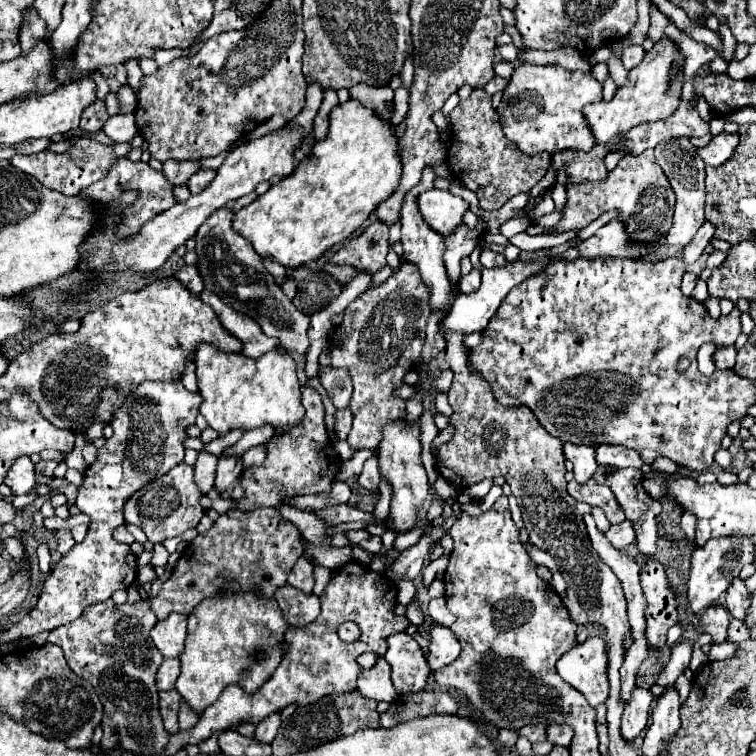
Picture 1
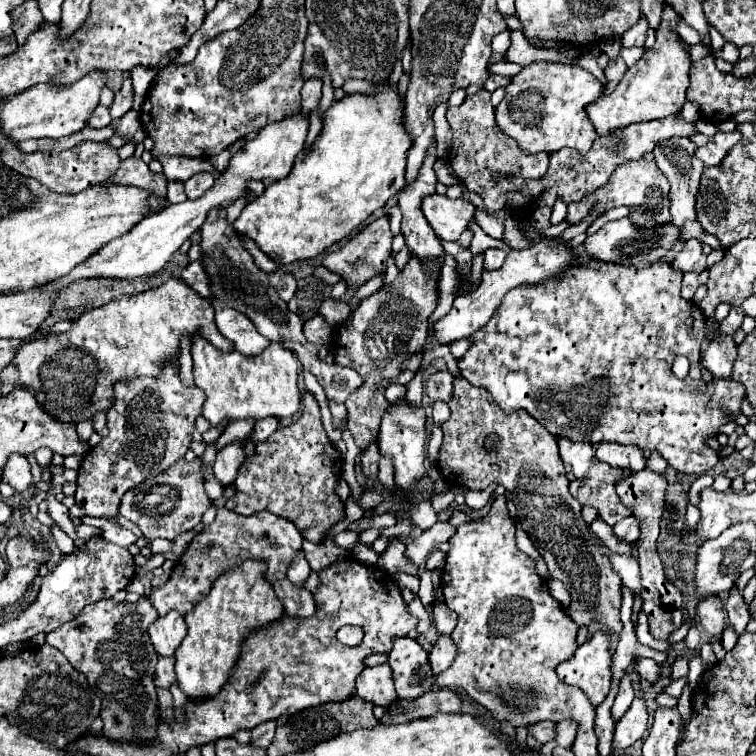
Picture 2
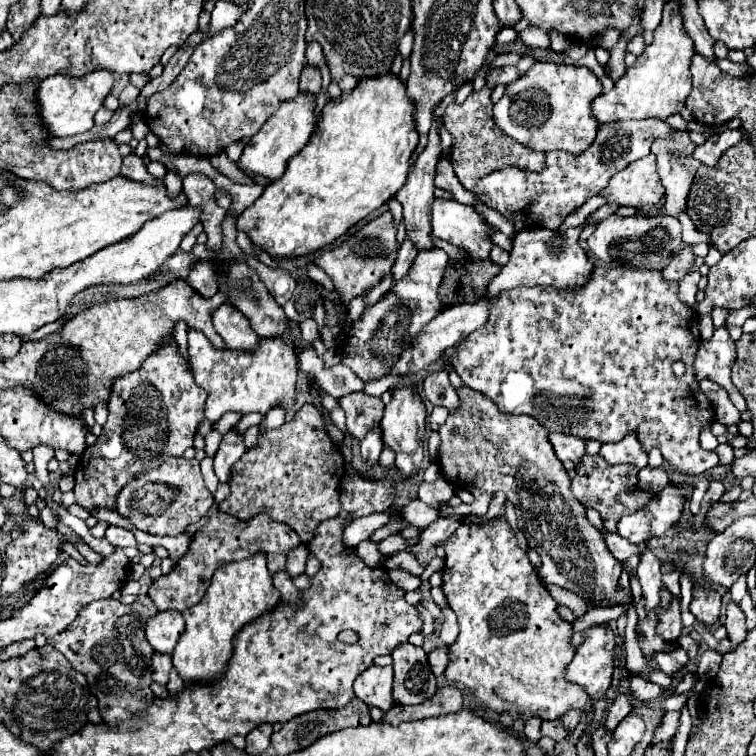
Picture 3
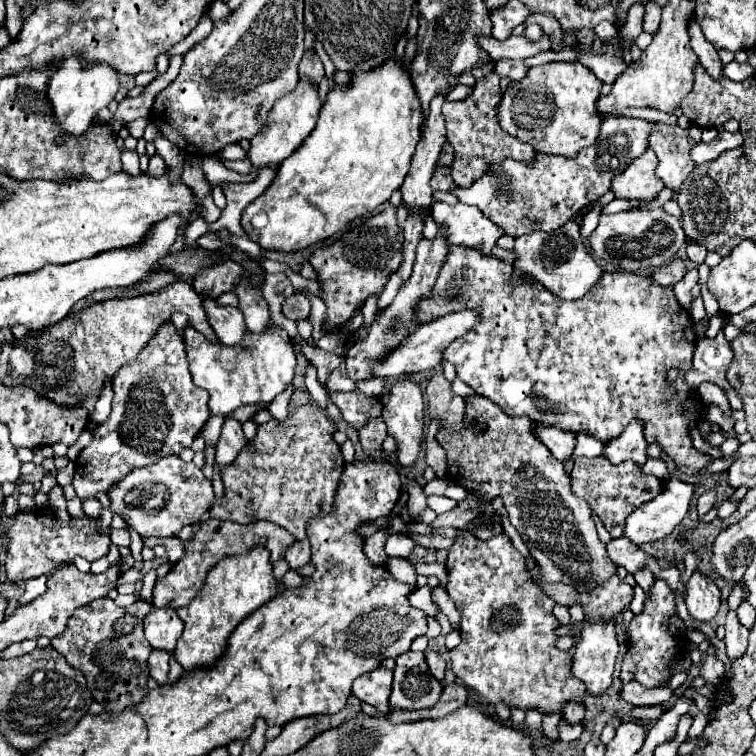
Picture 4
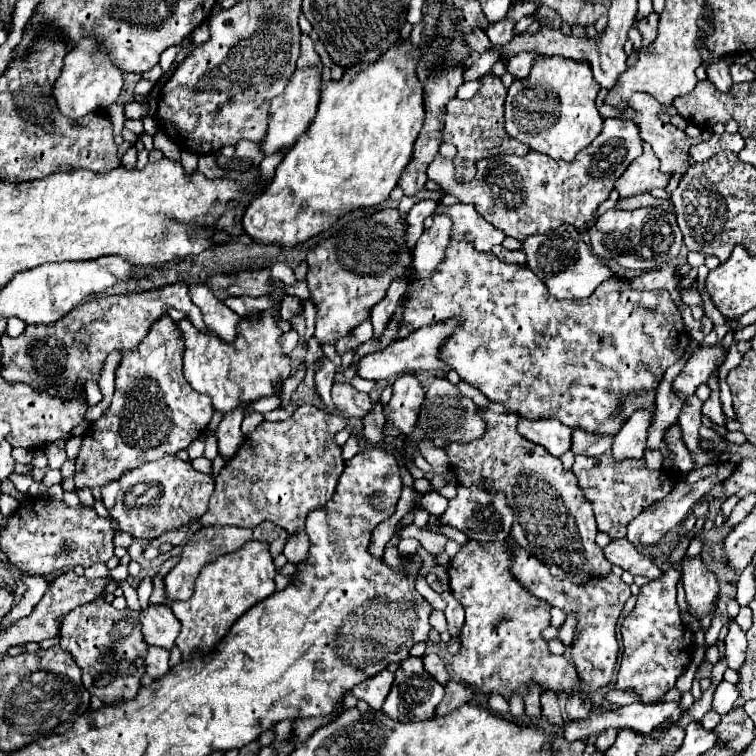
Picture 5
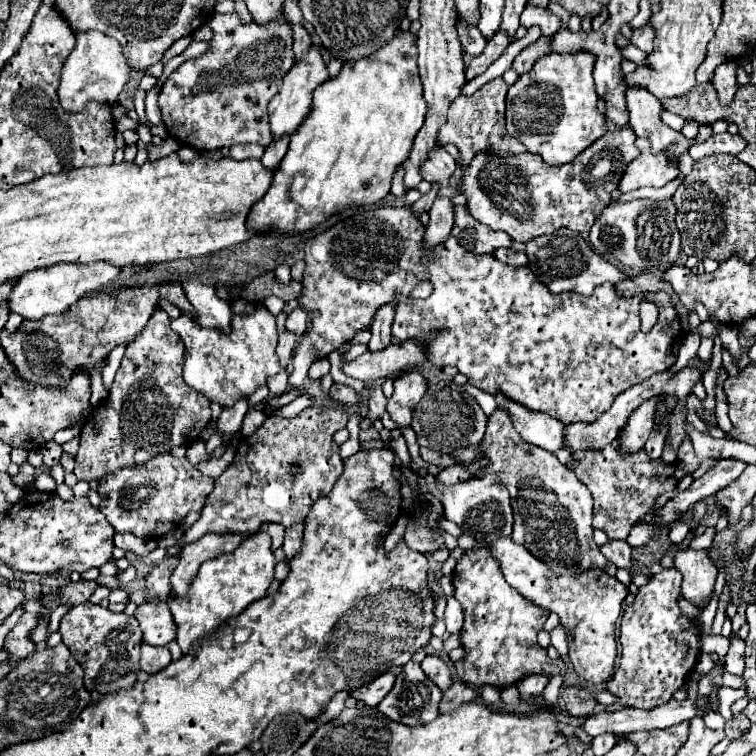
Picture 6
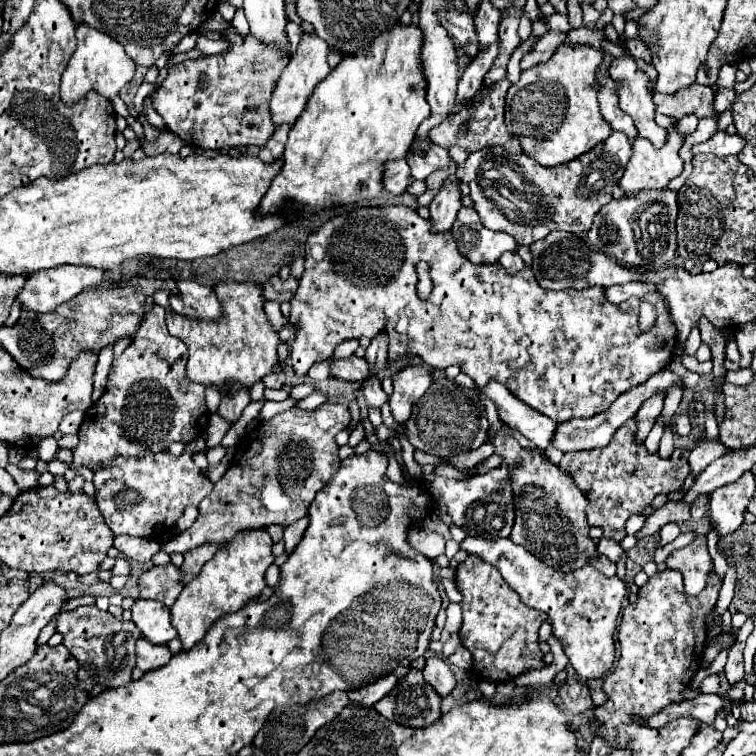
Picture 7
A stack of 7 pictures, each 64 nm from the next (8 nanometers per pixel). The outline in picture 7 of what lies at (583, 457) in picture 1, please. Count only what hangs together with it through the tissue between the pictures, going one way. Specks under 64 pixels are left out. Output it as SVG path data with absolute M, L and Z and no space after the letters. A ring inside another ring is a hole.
M498 382L486 386L482 392L496 404L502 422L506 422L510 428L516 428L524 438L528 438L540 450L552 446L558 426L554 420L522 404L522 400L518 400L516 396L510 396L510 390L506 390L506 386Z

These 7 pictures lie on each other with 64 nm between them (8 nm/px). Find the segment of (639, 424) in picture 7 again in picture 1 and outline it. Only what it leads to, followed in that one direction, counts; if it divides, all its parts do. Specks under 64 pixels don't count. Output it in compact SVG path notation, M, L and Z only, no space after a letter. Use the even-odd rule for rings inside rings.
M602 444L596 448L596 464L610 466L610 468L642 468L642 460L638 452L624 448L624 446L610 446Z

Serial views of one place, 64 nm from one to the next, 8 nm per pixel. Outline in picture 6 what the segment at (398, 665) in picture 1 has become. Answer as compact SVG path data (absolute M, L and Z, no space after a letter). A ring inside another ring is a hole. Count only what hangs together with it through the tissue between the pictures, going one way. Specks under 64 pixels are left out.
M410 660L402 668L402 674L396 676L396 684L386 700L378 704L378 710L390 720L418 726L432 722L438 716L440 700L442 690L424 674L418 662Z

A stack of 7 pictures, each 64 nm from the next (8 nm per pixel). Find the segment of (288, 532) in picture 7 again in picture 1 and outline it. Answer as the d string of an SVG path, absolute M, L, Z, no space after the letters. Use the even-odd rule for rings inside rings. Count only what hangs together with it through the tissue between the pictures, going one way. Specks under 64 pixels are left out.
M302 556L298 560L298 564L294 564L294 570L288 576L288 584L294 586L296 590L304 592L304 594L312 594L314 590L314 574L312 574L312 564Z

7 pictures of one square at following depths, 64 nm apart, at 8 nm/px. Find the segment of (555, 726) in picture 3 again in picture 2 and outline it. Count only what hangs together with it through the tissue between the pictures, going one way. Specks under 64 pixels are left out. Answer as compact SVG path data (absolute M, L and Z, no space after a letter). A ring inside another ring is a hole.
M536 722L526 726L528 734L532 734L540 744L546 744L548 740L554 738L554 724L552 722Z

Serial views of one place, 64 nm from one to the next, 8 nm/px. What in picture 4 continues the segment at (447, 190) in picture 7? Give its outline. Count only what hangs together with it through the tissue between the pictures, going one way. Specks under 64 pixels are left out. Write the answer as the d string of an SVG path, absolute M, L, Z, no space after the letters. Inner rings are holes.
M442 230L438 232L436 240L420 240L418 248L416 248L416 262L414 262L414 270L412 270L412 276L398 288L398 294L394 298L394 302L390 306L386 306L384 310L380 310L376 316L374 316L374 322L364 328L366 330L366 338L362 340L354 340L344 356L344 362L346 362L346 370L350 374L352 380L360 382L360 380L366 380L366 378L372 378L374 374L374 366L386 358L394 348L398 348L402 344L402 340L406 340L418 326L418 312L416 312L416 306L418 302L422 300L428 300L432 296L432 288L436 284L436 278L446 262L446 256L448 256L448 244L446 244L446 238L442 236Z

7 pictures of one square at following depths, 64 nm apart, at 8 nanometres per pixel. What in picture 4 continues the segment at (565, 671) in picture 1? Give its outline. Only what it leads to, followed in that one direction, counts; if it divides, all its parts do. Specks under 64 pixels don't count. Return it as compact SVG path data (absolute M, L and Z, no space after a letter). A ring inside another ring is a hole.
M526 560L526 566L532 572L532 580L556 602L556 604L564 604L570 606L574 600L582 602L584 606L584 616L589 619L588 626L582 628L580 640L576 644L574 650L574 658L572 658L572 674L582 680L586 684L586 690L590 696L600 696L608 690L608 686L612 684L612 672L614 672L614 662L616 662L616 654L618 654L618 640L616 640L616 628L614 617L618 610L622 610L624 606L628 606L632 602L634 590L632 586L628 586L626 582L622 582L618 576L614 576L612 580L608 580L602 588L596 588L594 592L576 592L570 586L564 584L544 584L538 578L538 566L534 560Z

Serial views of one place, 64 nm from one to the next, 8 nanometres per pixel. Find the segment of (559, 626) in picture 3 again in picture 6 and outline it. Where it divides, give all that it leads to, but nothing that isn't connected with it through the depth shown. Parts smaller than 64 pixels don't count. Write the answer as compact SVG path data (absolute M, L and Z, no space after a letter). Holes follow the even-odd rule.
M480 546L466 550L456 562L452 584L454 596L464 610L460 642L466 658L454 662L460 680L476 688L490 684L498 690L504 690L532 674L546 674L550 678L568 674L564 660L548 658L546 650L536 640L536 634L542 630L550 612L522 598L522 594L504 580L500 562L490 554L490 548Z

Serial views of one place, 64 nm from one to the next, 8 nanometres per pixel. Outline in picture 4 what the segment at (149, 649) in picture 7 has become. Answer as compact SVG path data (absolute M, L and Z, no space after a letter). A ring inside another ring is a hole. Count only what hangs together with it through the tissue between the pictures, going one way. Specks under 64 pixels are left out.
M152 650L150 660L148 660L148 668L150 668L150 676L158 684L166 684L168 682L168 662L170 662L170 654L168 652Z

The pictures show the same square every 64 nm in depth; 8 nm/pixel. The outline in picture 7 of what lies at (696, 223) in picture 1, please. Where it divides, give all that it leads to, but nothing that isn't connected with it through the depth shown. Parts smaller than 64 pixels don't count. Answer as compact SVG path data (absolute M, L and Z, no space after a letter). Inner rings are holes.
M616 58L610 74L614 74L620 82L620 108L634 120L638 136L650 140L656 148L662 148L668 140L668 132L654 120L656 106L652 94L648 92L648 80L642 78L642 70L632 58Z

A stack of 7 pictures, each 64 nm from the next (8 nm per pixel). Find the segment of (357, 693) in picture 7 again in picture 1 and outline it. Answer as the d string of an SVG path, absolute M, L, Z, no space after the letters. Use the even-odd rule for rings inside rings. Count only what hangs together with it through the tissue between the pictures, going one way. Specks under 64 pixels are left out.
M378 658L376 664L370 670L362 670L358 676L358 690L362 692L362 696L372 698L372 700L388 700L392 702L398 694L392 686L390 680L390 664L386 662L386 658Z

